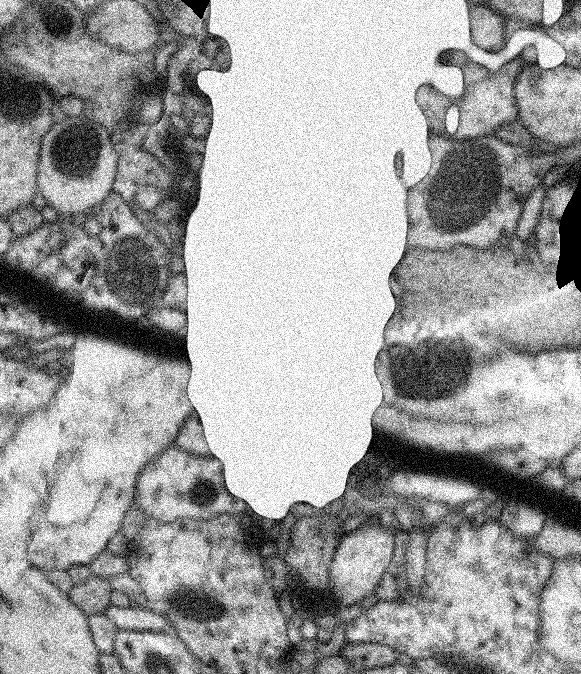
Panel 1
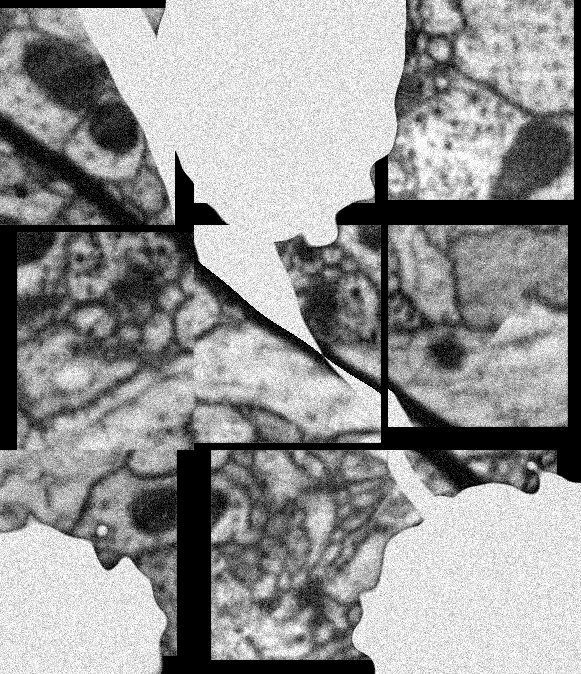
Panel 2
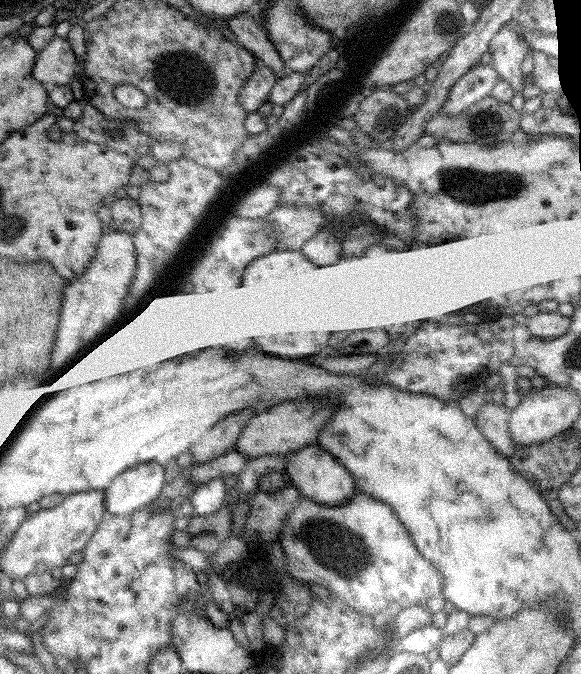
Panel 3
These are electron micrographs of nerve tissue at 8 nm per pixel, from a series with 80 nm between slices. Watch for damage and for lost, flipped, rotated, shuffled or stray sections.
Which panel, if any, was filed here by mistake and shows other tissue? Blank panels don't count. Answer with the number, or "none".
none

